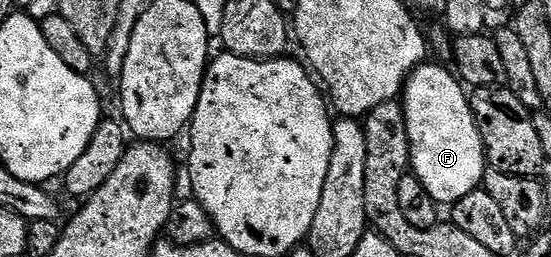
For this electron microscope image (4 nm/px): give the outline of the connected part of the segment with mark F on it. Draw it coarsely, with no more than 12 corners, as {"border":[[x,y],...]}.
{"border":[[426,61],[403,88],[411,171],[438,205],[482,186],[460,78]]}

